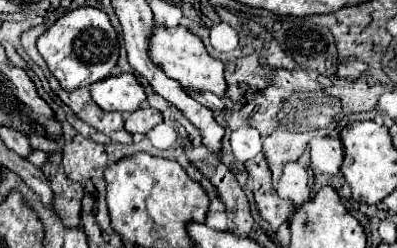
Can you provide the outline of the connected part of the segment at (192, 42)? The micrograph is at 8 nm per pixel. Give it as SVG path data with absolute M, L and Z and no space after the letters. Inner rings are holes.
M154 27L152 39L150 39L150 57L154 63L158 63L164 73L178 81L186 91L194 91L194 93L214 93L218 97L226 97L228 93L228 83L224 79L224 65L216 59L212 59L204 47L204 43L200 41L198 35L190 33L186 27Z

